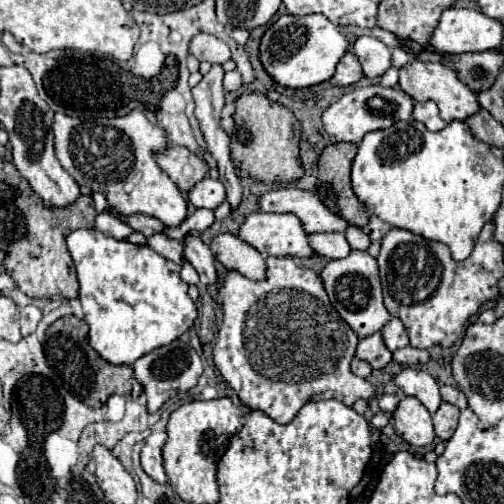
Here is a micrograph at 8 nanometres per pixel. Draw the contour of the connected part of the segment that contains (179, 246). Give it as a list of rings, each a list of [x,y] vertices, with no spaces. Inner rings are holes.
[[[155,234],[155,236],[149,238],[149,246],[157,254],[161,254],[161,256],[177,262],[177,264],[185,262],[185,254],[183,254],[185,252],[185,242],[183,240],[171,240],[167,234]]]

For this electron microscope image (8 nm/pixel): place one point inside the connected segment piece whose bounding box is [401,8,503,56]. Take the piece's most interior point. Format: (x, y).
(458, 31)

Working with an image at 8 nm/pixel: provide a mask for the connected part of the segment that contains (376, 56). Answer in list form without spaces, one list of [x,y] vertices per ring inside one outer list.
[[[361,36],[361,38],[357,38],[353,48],[361,62],[365,78],[383,76],[387,72],[387,68],[391,68],[391,50],[377,38]]]

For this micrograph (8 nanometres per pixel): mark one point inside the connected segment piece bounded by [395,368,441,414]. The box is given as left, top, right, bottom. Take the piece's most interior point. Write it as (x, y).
(414, 382)

